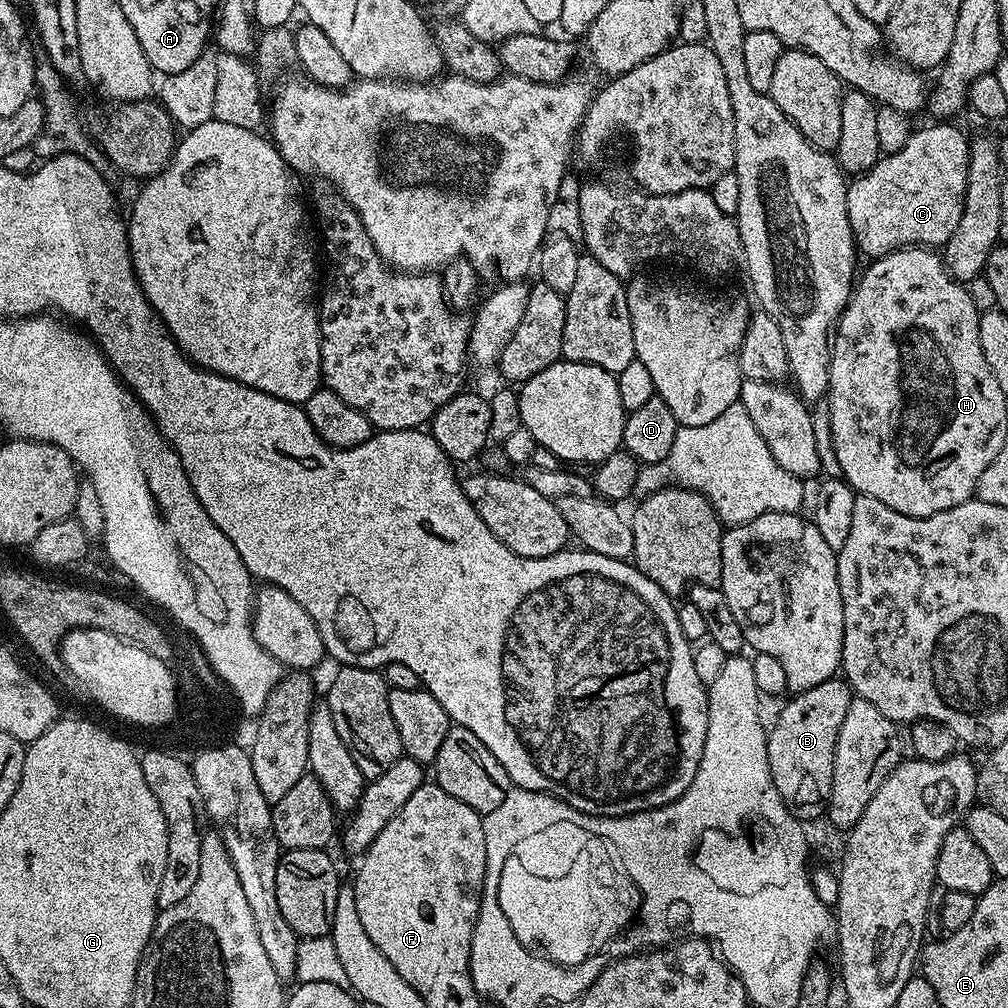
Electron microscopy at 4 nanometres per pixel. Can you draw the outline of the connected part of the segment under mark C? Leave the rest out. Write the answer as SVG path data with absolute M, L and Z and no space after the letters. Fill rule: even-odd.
M932 122L936 124L932 124L929 128L920 128L911 133L908 137L908 141L906 142L906 146L902 146L902 150L898 150L897 152L889 152L887 154L881 155L880 161L875 164L870 170L866 170L860 176L855 177L848 185L848 197L846 198L846 206L848 207L848 217L850 218L850 230L852 231L852 237L856 240L857 249L861 253L864 252L868 255L868 258L875 258L878 256L885 256L886 254L890 254L891 252L897 252L900 248L911 248L913 246L942 246L946 243L946 241L950 238L950 234L954 234L954 229L958 227L958 218L962 218L962 210L964 209L964 191L966 190L966 174L968 173L968 146L970 143L969 137L966 135L963 136L962 133L959 132L958 129L955 128L955 123L952 122Z

